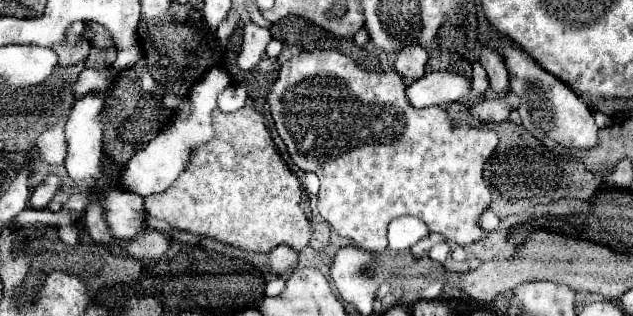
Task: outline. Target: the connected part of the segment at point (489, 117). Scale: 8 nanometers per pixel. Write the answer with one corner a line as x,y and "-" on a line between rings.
505,93
503,97
487,97
475,103
473,107
469,107
469,113
483,123
501,123
509,117
513,109
517,109
517,105
519,97
515,93

